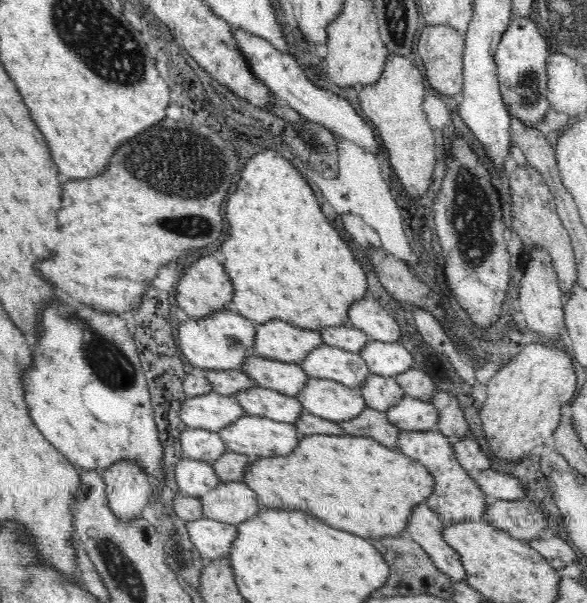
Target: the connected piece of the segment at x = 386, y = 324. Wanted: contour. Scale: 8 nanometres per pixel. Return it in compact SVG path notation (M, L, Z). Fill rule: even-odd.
M359 299L348 310L349 324L361 329L369 339L384 343L398 342L400 327L396 320L374 301Z

